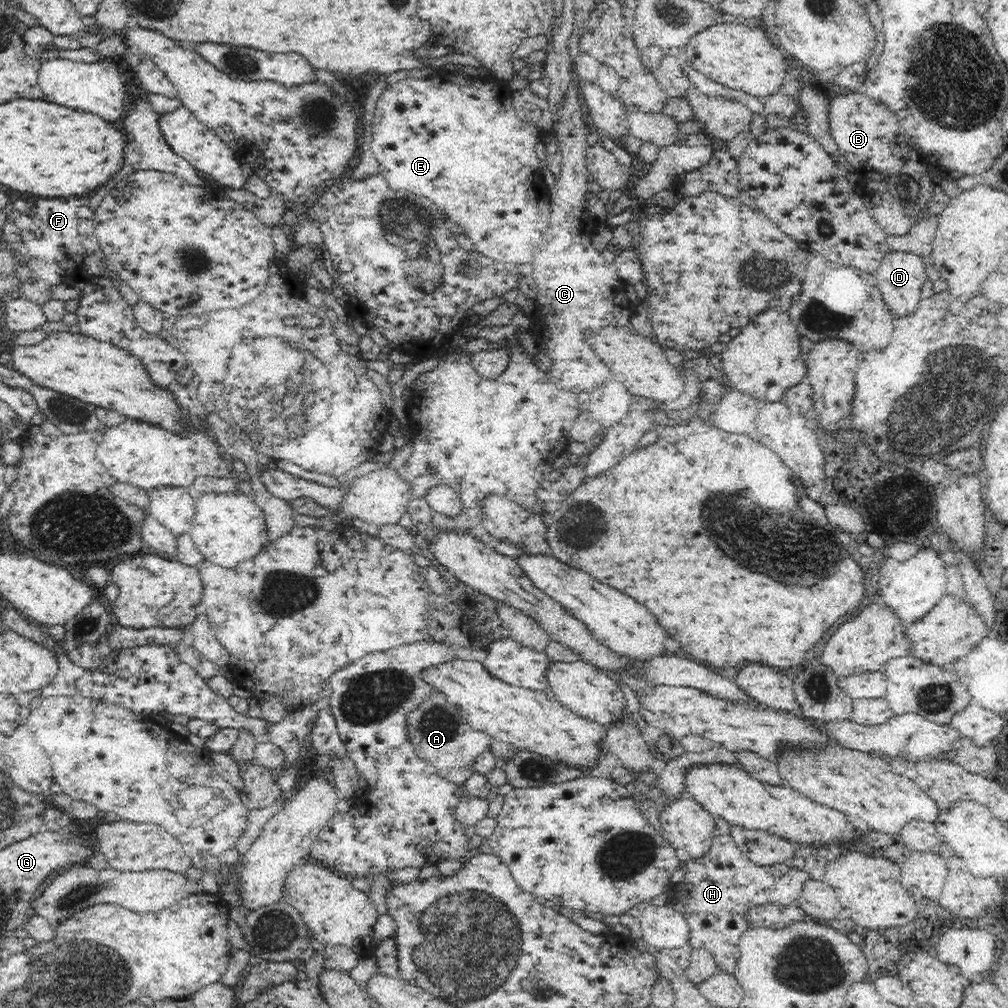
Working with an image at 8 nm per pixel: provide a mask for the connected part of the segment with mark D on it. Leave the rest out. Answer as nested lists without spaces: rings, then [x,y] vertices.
[[[890,250],[874,275],[892,315],[912,312],[921,302],[923,284],[928,282],[924,256],[908,251]]]

